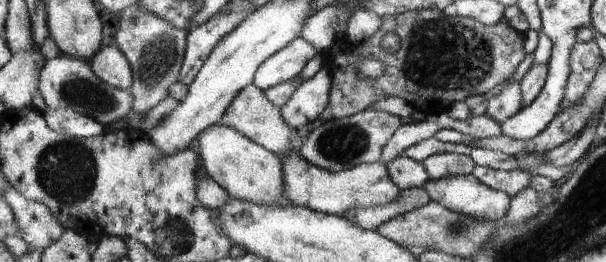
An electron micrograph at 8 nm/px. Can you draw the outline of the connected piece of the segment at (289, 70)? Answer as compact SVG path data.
M301 37L287 48L271 56L255 74L255 84L264 91L301 75L307 64L320 53L317 48Z

